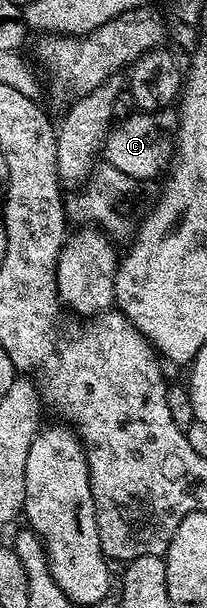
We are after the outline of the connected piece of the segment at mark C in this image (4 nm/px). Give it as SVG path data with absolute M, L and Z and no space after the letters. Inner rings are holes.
M173 109L157 114L134 113L110 126L103 144L104 162L140 181L164 176L175 155L175 139L170 132L177 126L177 116L178 112ZM165 131L169 131L169 135Z

